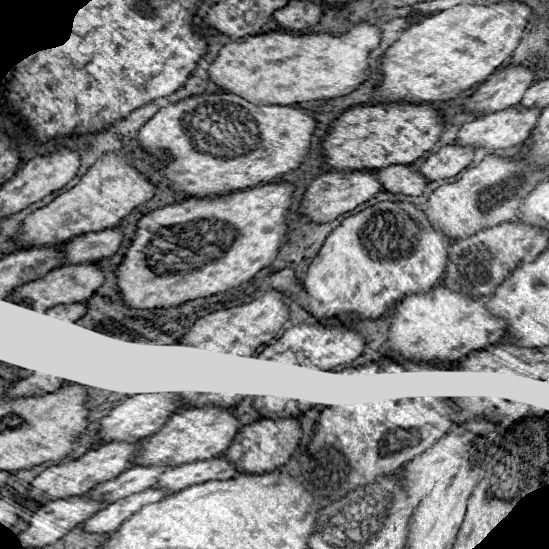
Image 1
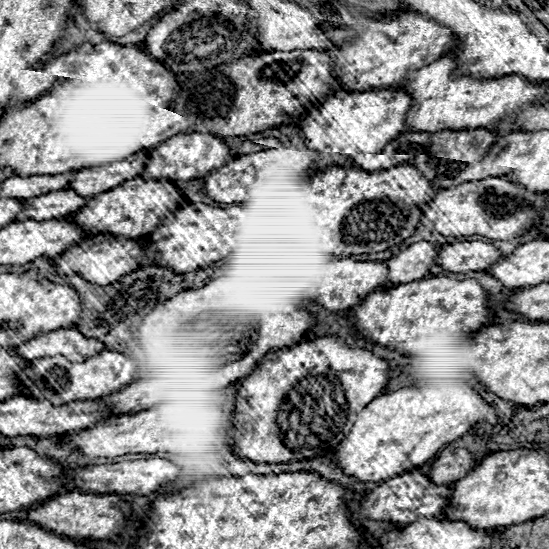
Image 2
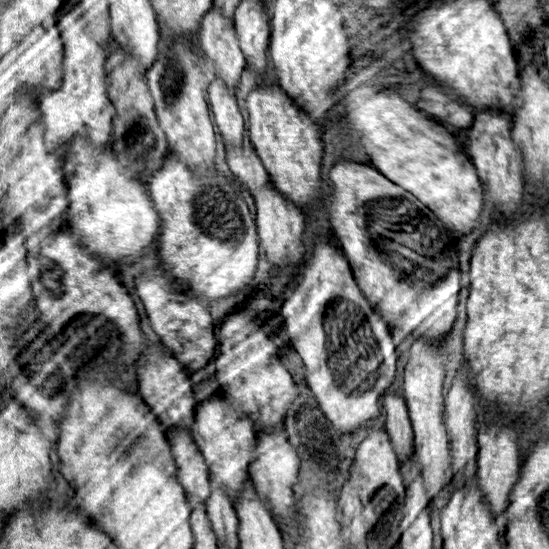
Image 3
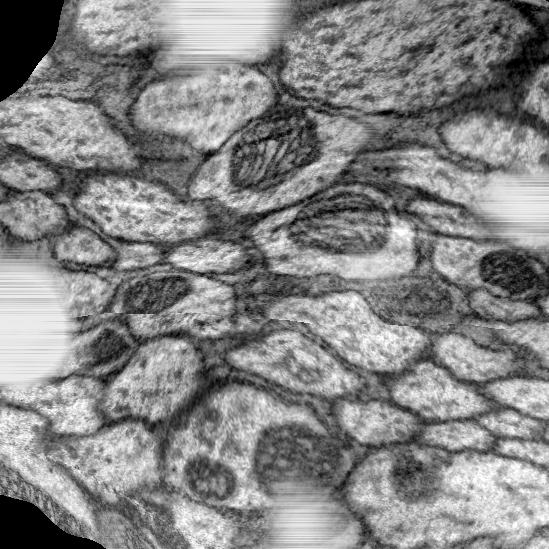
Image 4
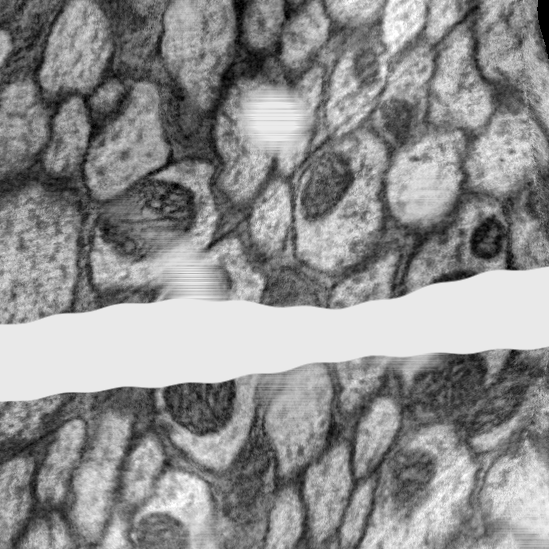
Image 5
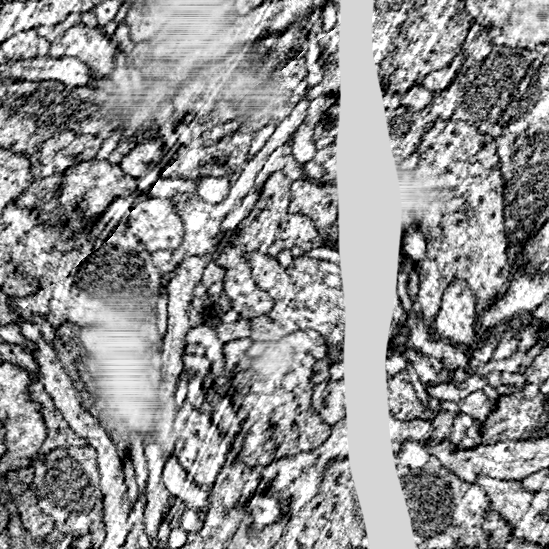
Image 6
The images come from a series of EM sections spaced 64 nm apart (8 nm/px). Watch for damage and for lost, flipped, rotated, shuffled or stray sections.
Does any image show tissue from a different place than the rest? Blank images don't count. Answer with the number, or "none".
6

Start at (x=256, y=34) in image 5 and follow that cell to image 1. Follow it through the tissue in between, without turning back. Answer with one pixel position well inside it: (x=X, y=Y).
(x=506, y=87)

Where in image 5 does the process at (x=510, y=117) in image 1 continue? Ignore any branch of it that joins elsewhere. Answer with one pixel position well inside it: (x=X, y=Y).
(x=307, y=29)

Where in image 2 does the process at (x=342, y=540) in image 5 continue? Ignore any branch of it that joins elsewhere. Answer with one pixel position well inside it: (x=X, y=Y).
(x=90, y=181)

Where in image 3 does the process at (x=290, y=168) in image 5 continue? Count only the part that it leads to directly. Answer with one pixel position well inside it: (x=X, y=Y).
(x=250, y=169)

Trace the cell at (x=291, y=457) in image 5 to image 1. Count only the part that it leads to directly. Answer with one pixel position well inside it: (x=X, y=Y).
(x=225, y=339)

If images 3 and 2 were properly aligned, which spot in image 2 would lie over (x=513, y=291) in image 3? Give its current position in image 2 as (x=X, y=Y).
(x=268, y=521)

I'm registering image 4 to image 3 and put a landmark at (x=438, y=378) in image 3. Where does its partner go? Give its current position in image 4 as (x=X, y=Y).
(x=417, y=147)

